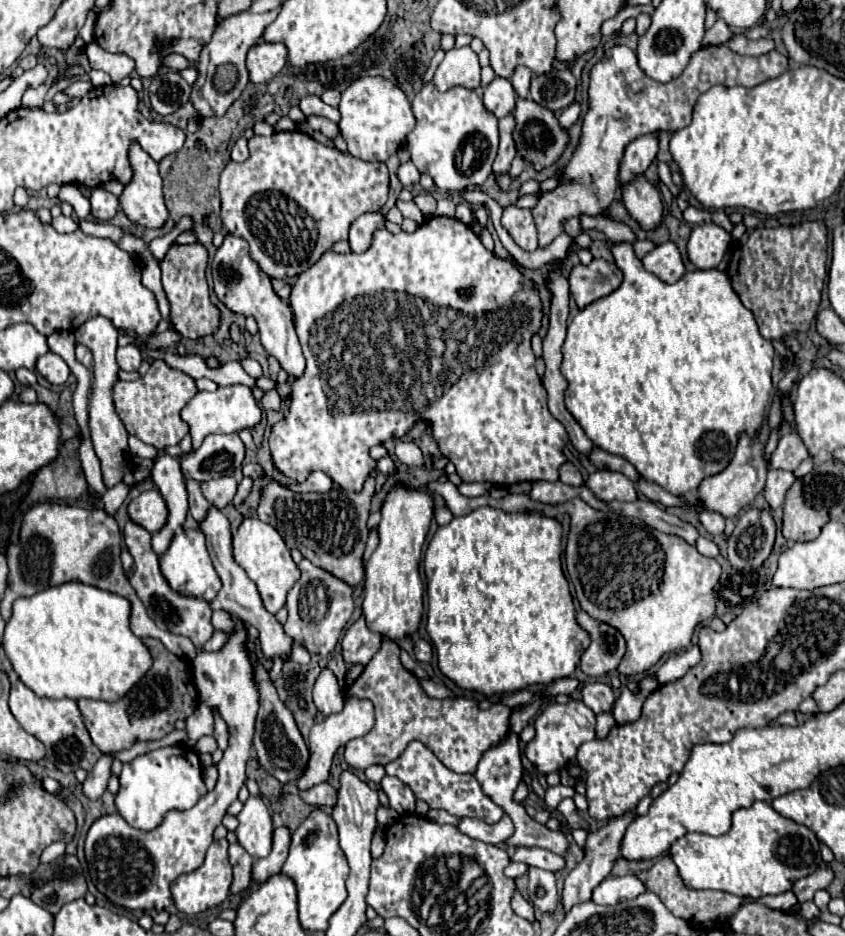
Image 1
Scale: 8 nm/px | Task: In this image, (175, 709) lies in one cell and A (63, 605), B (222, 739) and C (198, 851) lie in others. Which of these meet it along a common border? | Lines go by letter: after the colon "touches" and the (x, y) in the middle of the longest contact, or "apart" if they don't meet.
A: touches (131, 687)
B: apart
C: touches (193, 681)

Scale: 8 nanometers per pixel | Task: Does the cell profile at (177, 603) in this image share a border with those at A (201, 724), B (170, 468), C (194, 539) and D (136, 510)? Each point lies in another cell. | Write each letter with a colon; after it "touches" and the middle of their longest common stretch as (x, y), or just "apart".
A: apart
B: touches (152, 547)
C: touches (174, 590)
D: touches (141, 526)

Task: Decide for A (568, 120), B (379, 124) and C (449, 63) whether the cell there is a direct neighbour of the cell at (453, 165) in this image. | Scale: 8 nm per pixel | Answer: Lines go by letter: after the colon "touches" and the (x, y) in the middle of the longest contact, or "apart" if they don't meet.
A: apart
B: touches (414, 119)
C: touches (452, 87)

